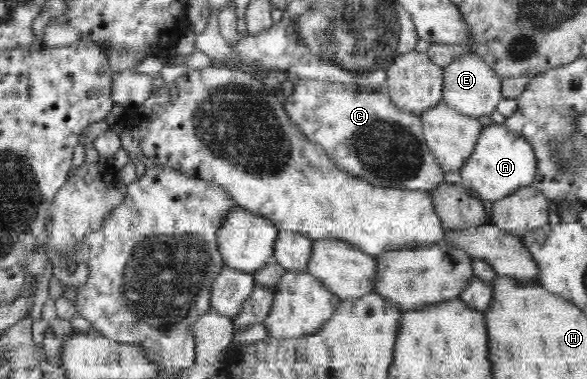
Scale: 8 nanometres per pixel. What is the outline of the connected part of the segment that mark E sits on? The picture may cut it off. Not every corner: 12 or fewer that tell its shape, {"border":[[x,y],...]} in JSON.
{"border":[[463,55],[443,68],[443,102],[459,113],[491,116],[502,78]]}

